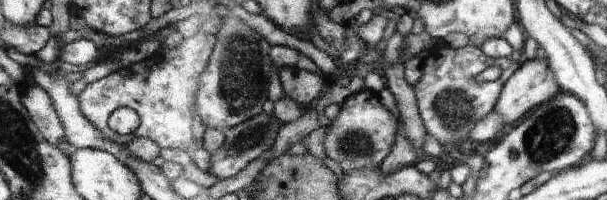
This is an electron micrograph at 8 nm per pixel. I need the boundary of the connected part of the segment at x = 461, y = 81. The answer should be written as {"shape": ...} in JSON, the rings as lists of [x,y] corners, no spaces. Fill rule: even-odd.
{"shape":[[[442,42],[430,47],[430,54],[421,64],[422,76],[412,87],[427,134],[433,136],[446,150],[462,144],[479,120],[495,108],[505,82],[514,74],[518,64],[510,57],[490,58],[476,45],[451,48]],[[488,66],[499,66],[500,77],[485,83],[474,82],[474,77]]]}

